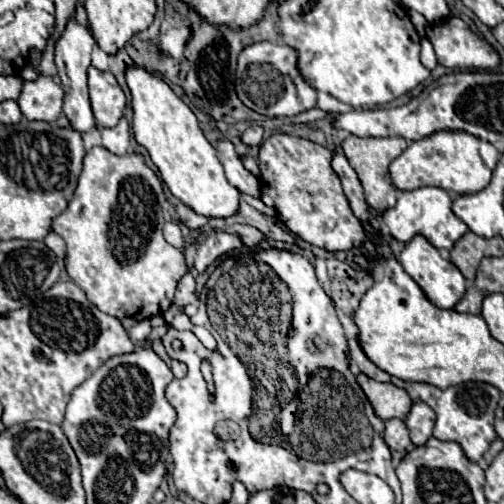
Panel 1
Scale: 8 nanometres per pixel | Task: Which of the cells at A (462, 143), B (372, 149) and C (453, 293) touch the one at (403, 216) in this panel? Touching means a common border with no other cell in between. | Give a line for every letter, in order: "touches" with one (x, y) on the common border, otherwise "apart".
A: touches (427, 185)
B: touches (391, 207)
C: touches (428, 241)

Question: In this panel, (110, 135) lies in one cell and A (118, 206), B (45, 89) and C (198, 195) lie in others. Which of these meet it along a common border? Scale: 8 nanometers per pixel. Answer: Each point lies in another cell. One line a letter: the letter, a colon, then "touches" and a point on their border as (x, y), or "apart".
A: touches (114, 153)
B: apart
C: touches (131, 131)

